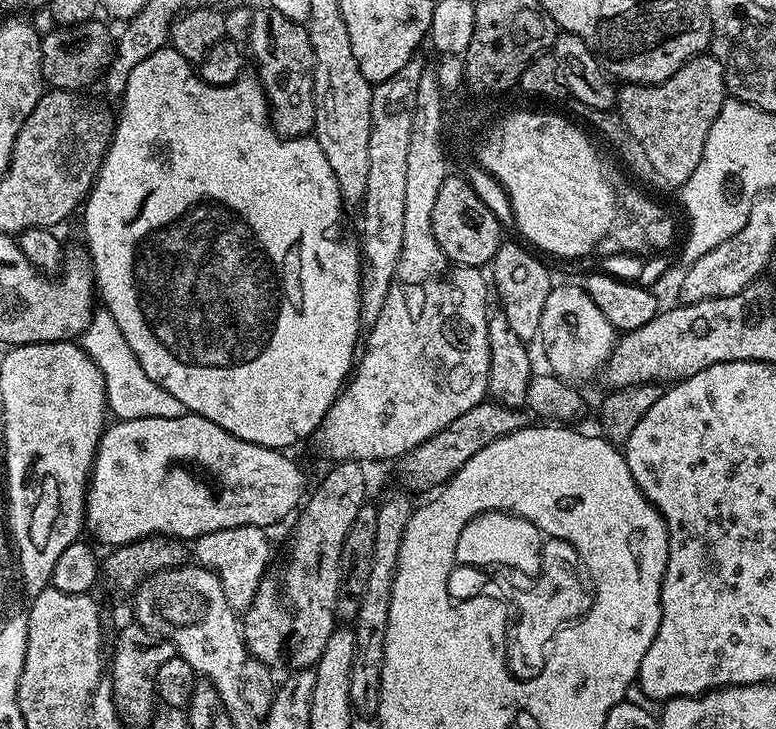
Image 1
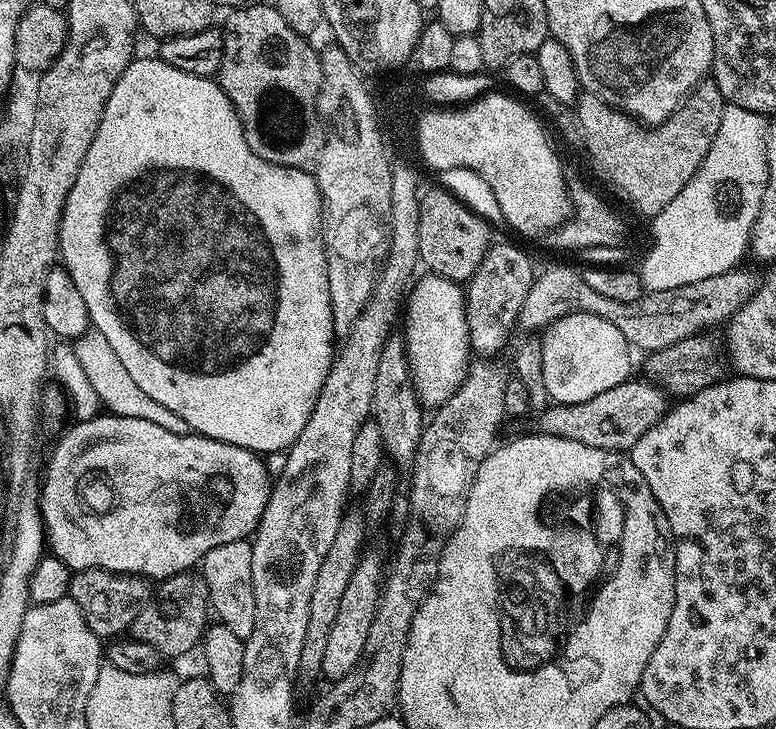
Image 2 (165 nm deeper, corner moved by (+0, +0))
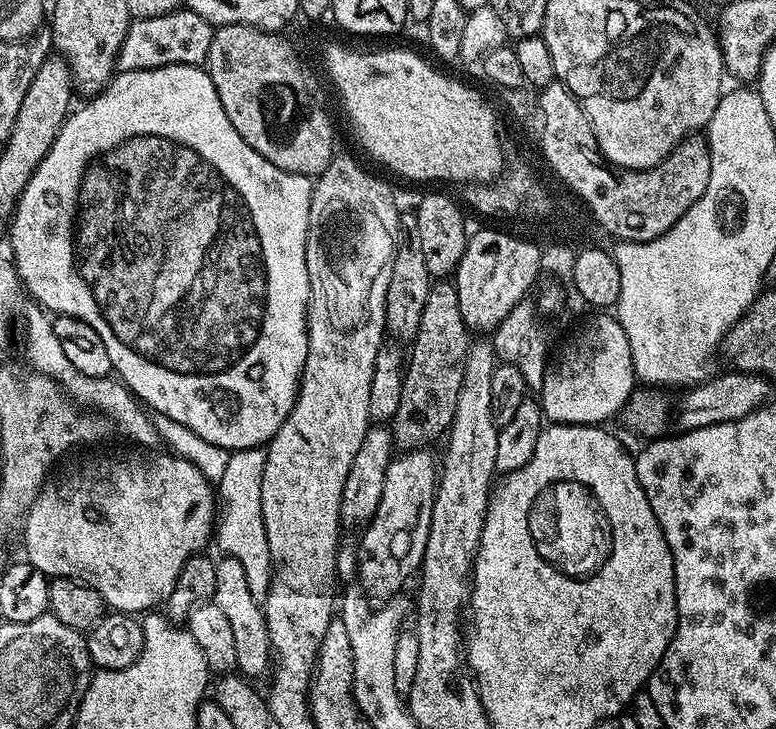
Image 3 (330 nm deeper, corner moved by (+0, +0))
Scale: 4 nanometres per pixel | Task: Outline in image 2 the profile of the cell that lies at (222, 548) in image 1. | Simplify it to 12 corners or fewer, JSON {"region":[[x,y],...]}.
{"region":[[252,541],[199,557],[215,619],[240,639],[254,628]]}

